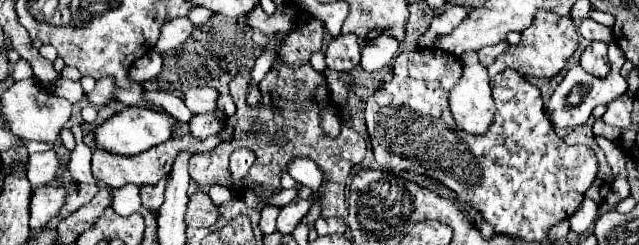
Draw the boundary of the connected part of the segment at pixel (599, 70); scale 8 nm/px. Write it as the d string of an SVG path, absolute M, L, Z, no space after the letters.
M592 41L582 57L580 57L580 65L586 73L594 75L594 77L606 77L610 73L610 61L608 61L608 43L604 41Z

